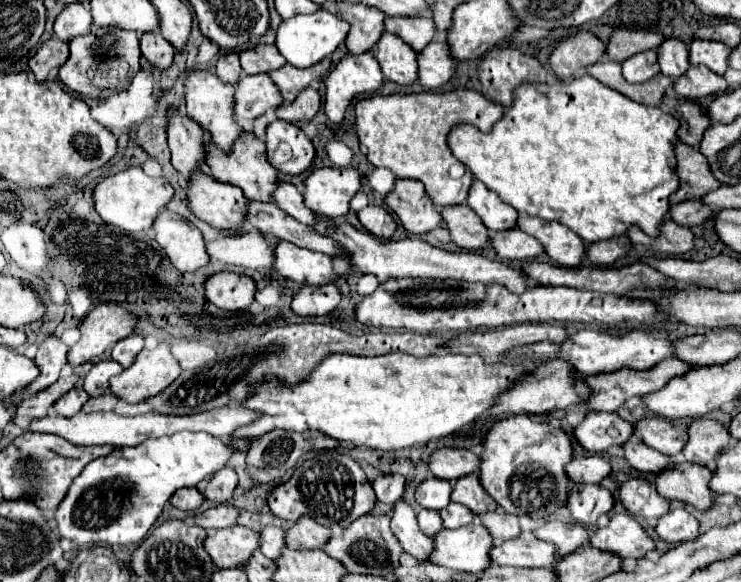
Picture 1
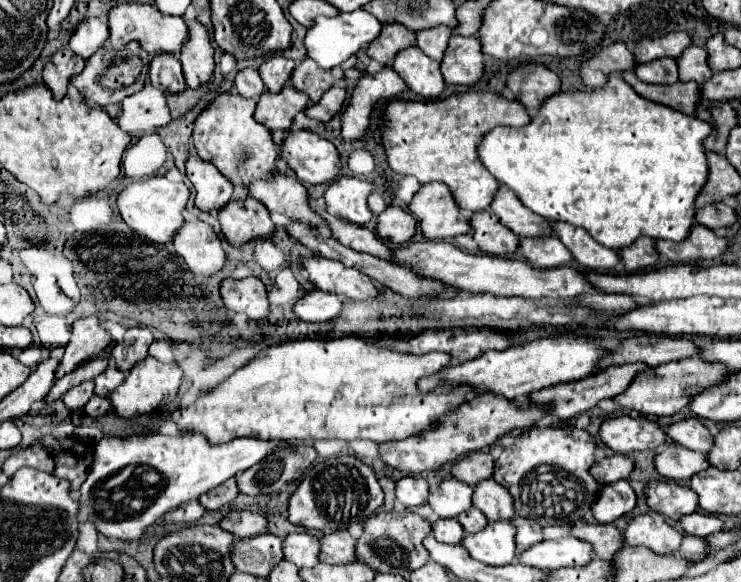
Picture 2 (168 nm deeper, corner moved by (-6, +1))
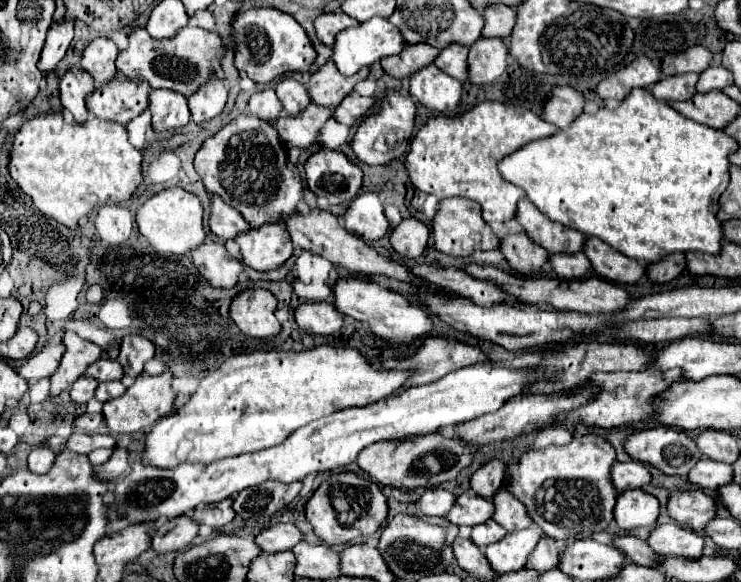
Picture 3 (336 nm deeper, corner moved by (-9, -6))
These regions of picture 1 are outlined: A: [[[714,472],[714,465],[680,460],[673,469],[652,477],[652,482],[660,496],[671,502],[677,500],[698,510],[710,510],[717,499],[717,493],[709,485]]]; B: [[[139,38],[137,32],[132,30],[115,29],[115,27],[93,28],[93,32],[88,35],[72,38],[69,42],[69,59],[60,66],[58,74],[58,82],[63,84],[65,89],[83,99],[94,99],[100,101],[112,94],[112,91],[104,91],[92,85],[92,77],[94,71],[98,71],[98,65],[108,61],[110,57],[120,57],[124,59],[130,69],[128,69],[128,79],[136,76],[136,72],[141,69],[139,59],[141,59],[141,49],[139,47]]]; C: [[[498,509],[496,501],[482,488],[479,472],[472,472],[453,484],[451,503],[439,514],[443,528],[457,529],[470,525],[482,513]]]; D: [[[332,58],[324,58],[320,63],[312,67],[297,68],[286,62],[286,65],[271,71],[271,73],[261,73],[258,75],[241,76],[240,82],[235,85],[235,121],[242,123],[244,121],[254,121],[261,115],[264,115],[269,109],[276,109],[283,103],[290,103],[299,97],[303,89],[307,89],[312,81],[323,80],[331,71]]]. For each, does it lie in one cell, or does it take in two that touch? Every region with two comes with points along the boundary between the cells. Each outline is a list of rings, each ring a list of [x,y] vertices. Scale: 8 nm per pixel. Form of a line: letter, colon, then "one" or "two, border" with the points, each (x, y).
A: one
B: one
C: two, border (451, 502), (463, 504), (476, 516)
D: two, border (268, 74), (279, 89), (283, 102)

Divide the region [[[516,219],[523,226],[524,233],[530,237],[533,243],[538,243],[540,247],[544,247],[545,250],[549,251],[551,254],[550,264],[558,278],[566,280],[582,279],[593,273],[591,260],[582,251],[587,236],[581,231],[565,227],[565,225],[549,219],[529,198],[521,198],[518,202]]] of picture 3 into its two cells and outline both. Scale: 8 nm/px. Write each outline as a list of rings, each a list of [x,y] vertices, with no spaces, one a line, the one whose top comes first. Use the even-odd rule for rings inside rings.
[[[529,198],[518,202],[516,219],[533,243],[544,247],[551,255],[577,254],[583,250],[587,236],[577,229],[565,227],[546,217]]]
[[[582,250],[577,254],[560,253],[551,255],[550,264],[558,278],[582,279],[592,274],[593,266]]]

